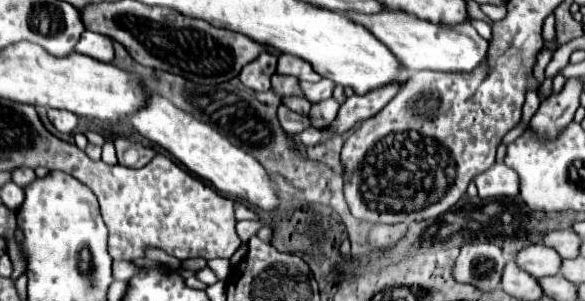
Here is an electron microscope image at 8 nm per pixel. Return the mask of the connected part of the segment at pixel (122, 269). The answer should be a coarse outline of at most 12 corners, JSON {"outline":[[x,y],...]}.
{"outline":[[120,260],[112,264],[116,280],[130,280],[140,274],[140,266]]}

